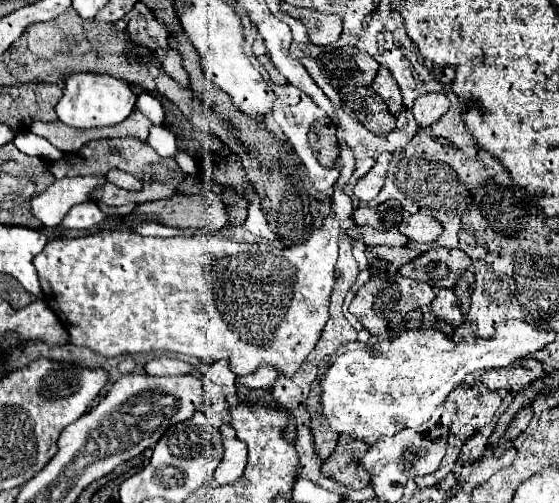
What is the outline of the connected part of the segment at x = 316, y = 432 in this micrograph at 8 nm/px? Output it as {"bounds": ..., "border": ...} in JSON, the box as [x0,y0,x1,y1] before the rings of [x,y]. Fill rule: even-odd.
{"bounds":[309,381,339,459],"border":[[[315,381],[313,391],[311,391],[311,399],[309,399],[309,411],[311,411],[311,425],[313,425],[313,437],[315,437],[315,447],[317,453],[321,455],[321,459],[327,459],[337,445],[339,433],[331,431],[329,425],[325,423],[323,415],[321,415],[321,387],[319,381]]]}

